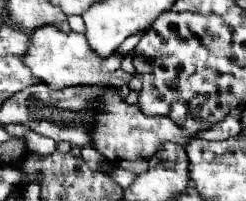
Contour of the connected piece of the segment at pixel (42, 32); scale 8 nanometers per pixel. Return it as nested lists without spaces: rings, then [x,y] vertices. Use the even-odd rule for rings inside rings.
[[[43,26],[39,30],[33,30],[29,38],[31,38],[31,50],[27,50],[23,62],[27,62],[27,68],[35,74],[35,78],[39,78],[43,84],[51,88],[59,90],[67,86],[87,86],[87,84],[115,88],[115,80],[119,80],[119,84],[127,84],[131,80],[131,76],[123,72],[119,66],[123,56],[119,54],[113,54],[109,58],[97,56],[89,48],[87,38],[83,34],[75,34],[75,32],[65,34],[55,26]]]

